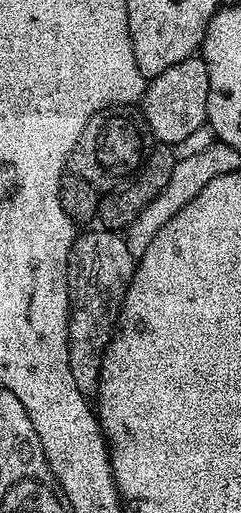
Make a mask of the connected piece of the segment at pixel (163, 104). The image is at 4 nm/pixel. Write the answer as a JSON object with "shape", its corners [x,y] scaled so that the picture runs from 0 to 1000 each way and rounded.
{"shape":[[[834,107],[784,109],[763,121],[680,136],[680,144],[635,150],[606,166],[606,179],[581,197],[589,228],[606,232],[606,248],[627,267],[643,265],[656,281],[734,285],[801,261],[830,244],[859,240],[863,214],[863,129]]]}

